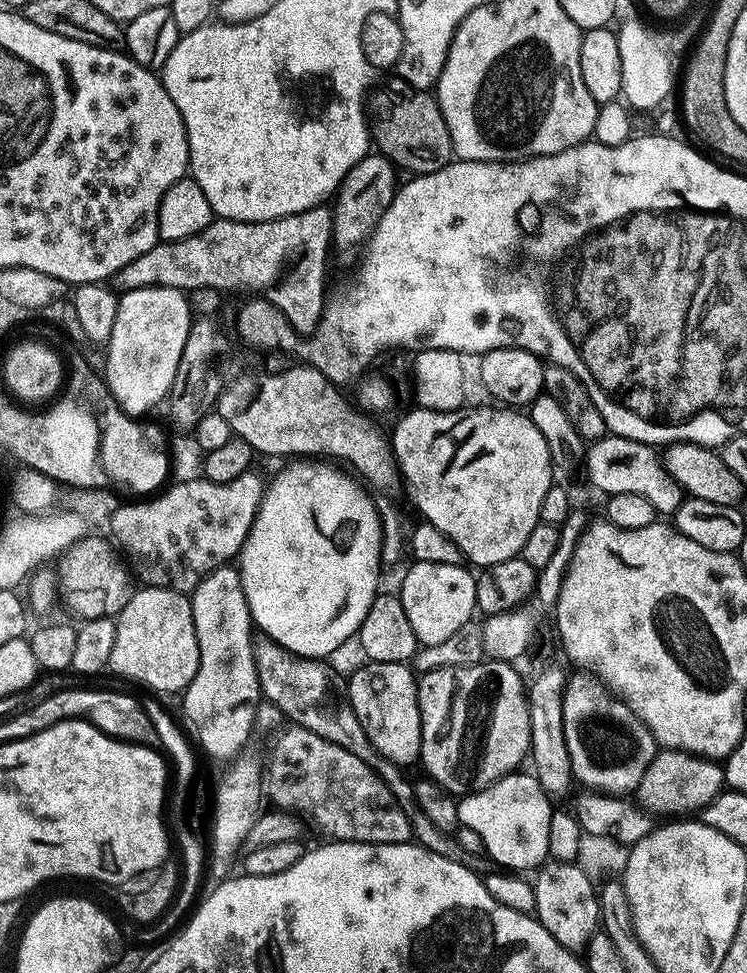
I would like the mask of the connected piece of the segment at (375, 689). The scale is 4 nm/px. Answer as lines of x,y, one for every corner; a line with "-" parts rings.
367,662
351,675
346,684
348,701
352,703
358,722
362,722
367,742
372,743
392,764
415,765
420,759
417,683
417,677
407,663

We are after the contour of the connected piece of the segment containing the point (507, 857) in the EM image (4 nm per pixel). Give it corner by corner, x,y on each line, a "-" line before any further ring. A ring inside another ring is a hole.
509,774
501,780
495,780
489,788
484,788
481,792
471,792
458,804
460,824
474,830
474,834
478,834
478,838
482,838
485,853
495,859
504,870
522,870
518,868
536,870
549,859
548,847
550,846
550,818
554,811
553,801
548,793
542,790
535,775
520,775

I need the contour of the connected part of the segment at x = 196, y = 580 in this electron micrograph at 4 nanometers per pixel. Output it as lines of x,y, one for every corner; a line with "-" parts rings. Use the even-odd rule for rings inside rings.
252,470
243,472
238,478
234,478
234,482
225,484
215,484
203,478
184,483
176,482
173,488
165,487
159,494
141,499
144,500
141,504
121,503
116,506
113,510
113,532
110,536
122,552
124,547
123,555
138,580
140,575
139,583
149,588
169,588
172,592
190,594
214,569
227,565
231,556
232,559
239,557
266,487
265,481
260,481
254,473

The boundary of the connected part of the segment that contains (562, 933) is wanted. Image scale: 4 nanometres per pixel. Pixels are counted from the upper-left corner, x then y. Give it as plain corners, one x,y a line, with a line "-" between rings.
548,862
535,873
536,890
535,917
566,950
580,954
585,951
590,938
598,931
602,920
602,909
598,901
598,890
587,874
576,862
558,864

